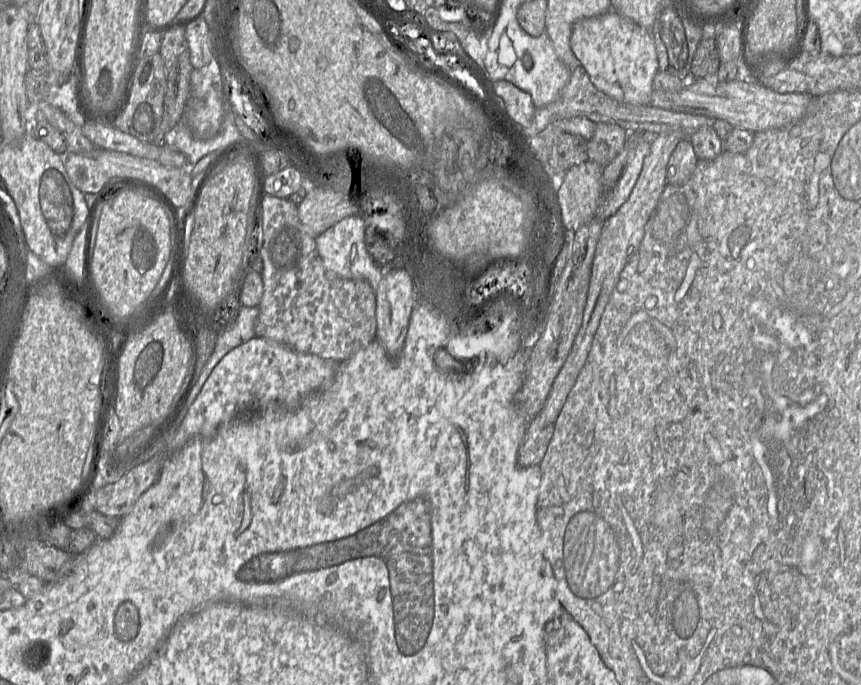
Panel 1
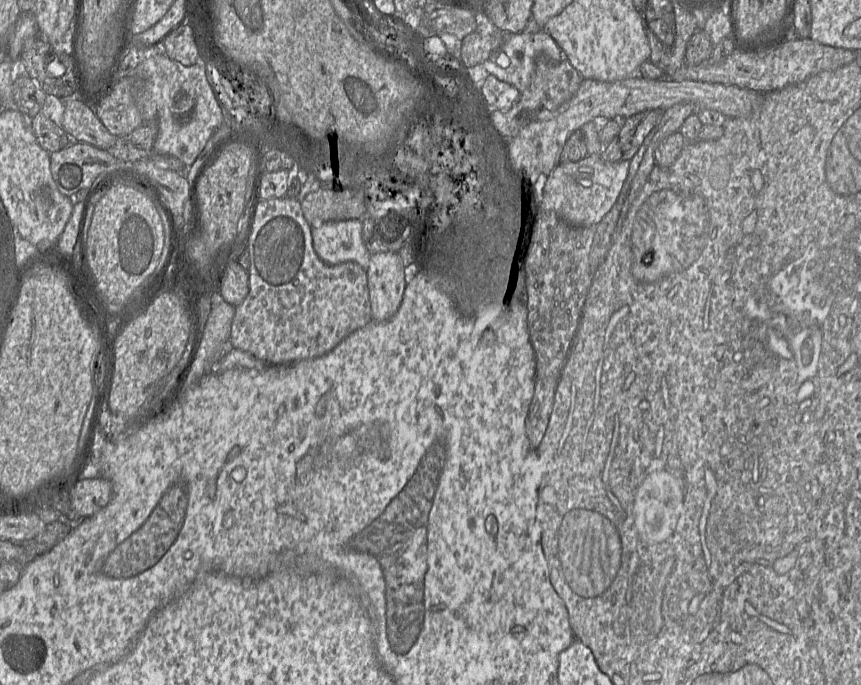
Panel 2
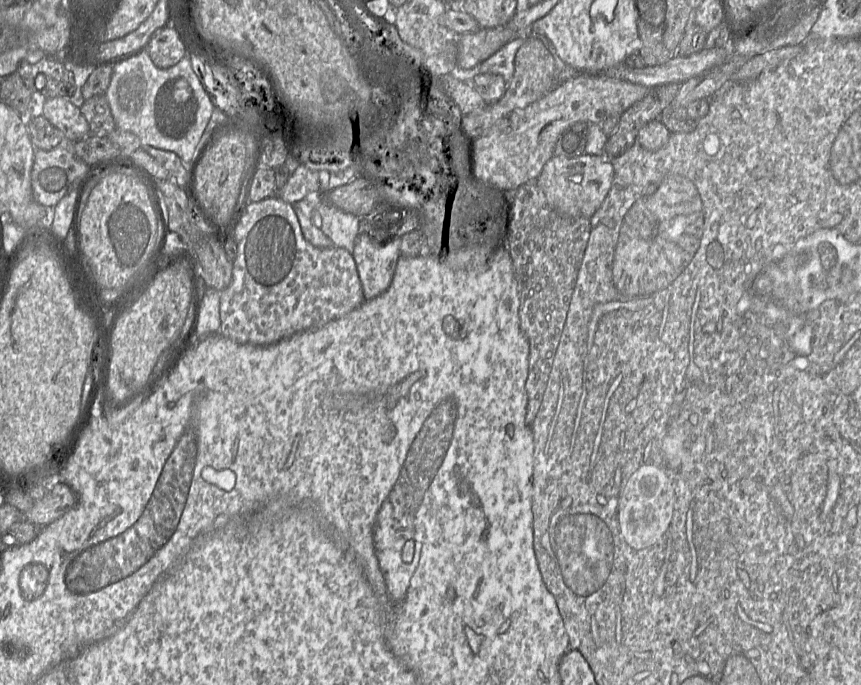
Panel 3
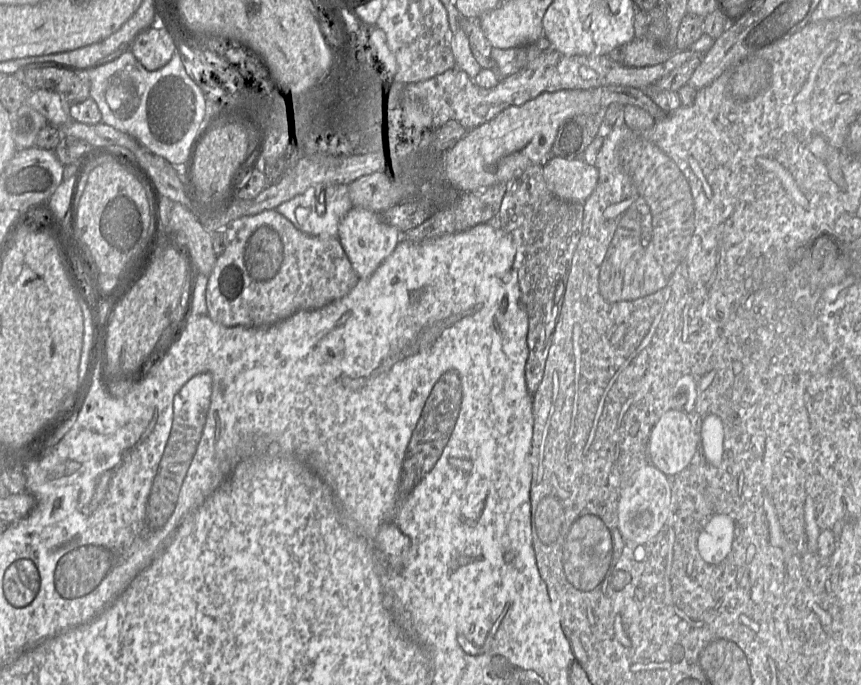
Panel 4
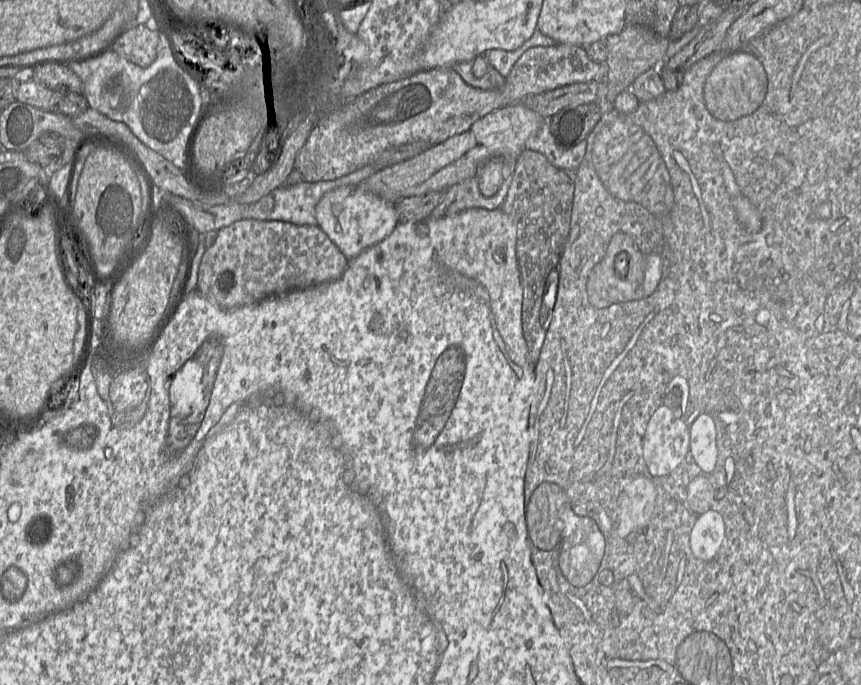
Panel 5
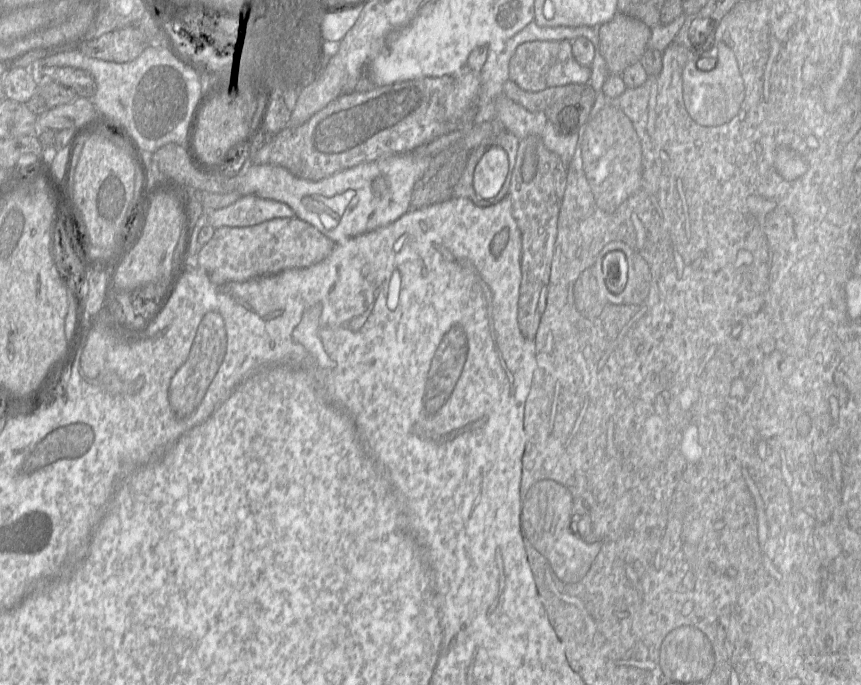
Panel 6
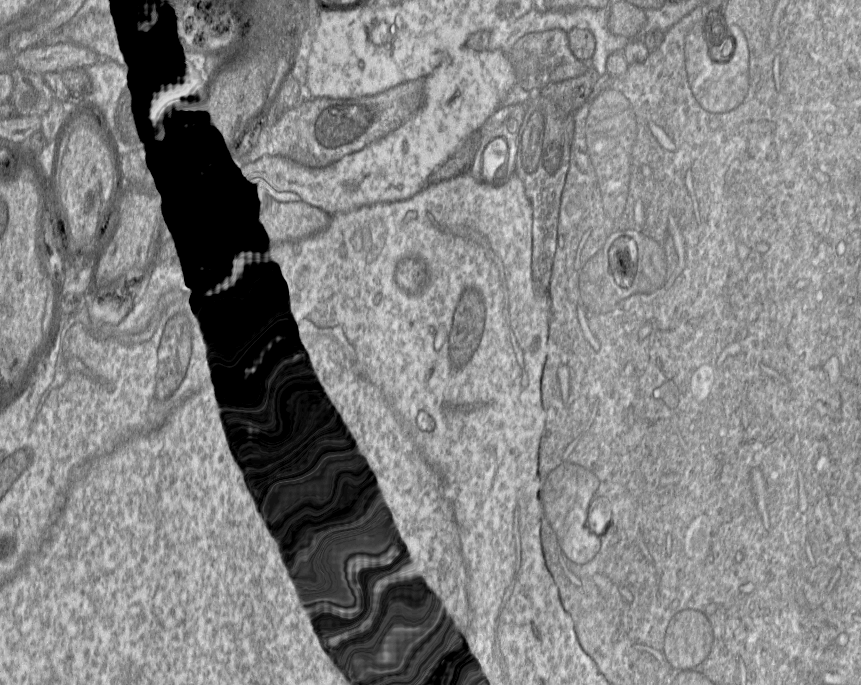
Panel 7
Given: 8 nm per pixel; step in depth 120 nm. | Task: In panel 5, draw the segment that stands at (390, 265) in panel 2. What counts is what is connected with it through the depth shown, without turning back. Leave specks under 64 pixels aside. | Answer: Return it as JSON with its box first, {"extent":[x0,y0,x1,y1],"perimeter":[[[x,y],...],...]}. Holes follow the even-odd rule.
{"extent":[316,186,399,259],"perimeter":[[[360,186],[338,187],[326,193],[316,205],[317,226],[327,234],[347,259],[354,259],[393,232],[399,223],[395,204]]]}

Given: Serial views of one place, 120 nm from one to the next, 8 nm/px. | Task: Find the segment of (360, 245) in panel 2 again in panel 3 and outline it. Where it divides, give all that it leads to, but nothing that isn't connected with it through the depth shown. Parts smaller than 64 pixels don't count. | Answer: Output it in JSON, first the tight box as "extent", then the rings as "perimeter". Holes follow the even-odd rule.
{"extent":[293,193,359,255],"perimeter":[[[319,193],[309,194],[293,207],[308,242],[318,248],[342,248],[353,255],[359,217],[327,203]]]}

